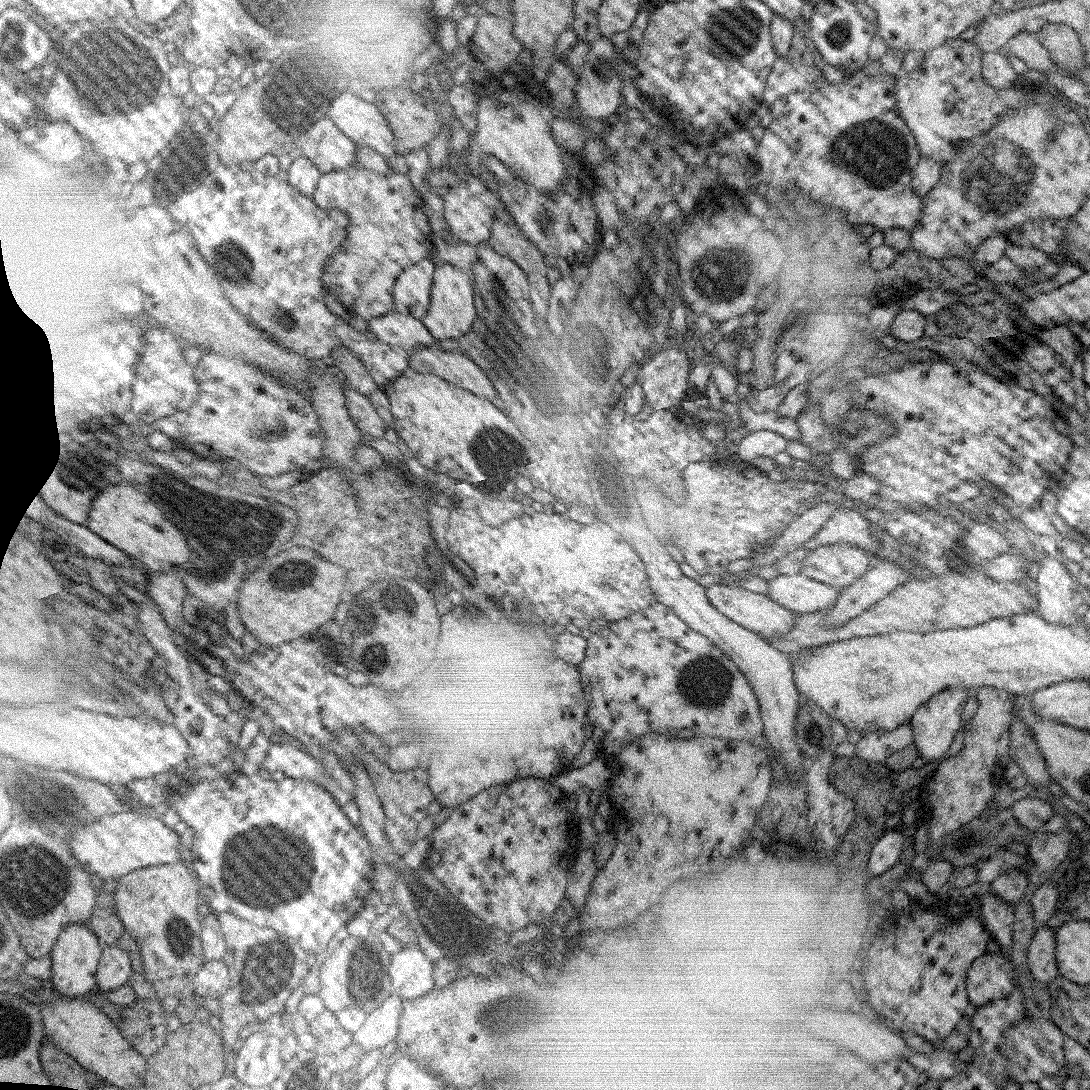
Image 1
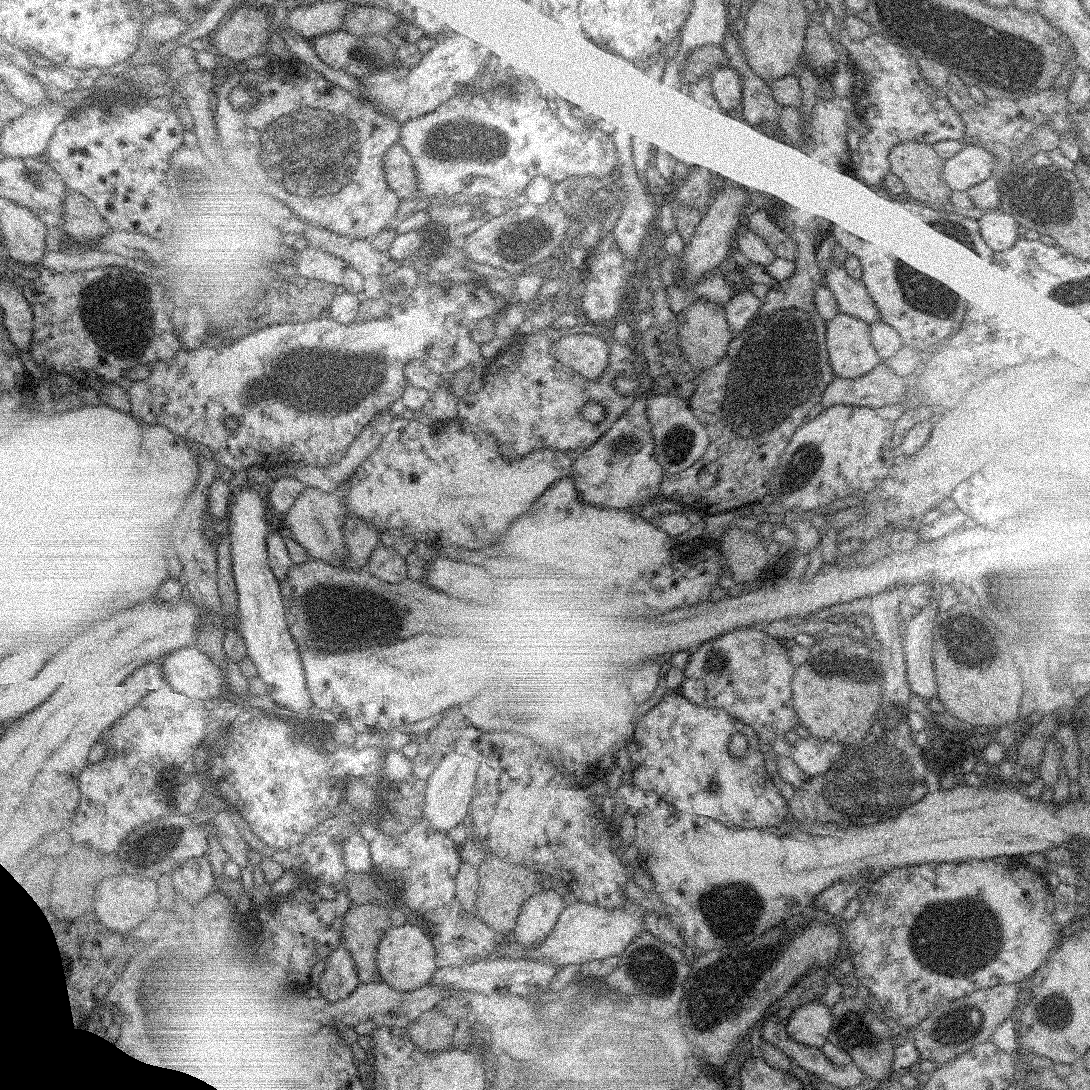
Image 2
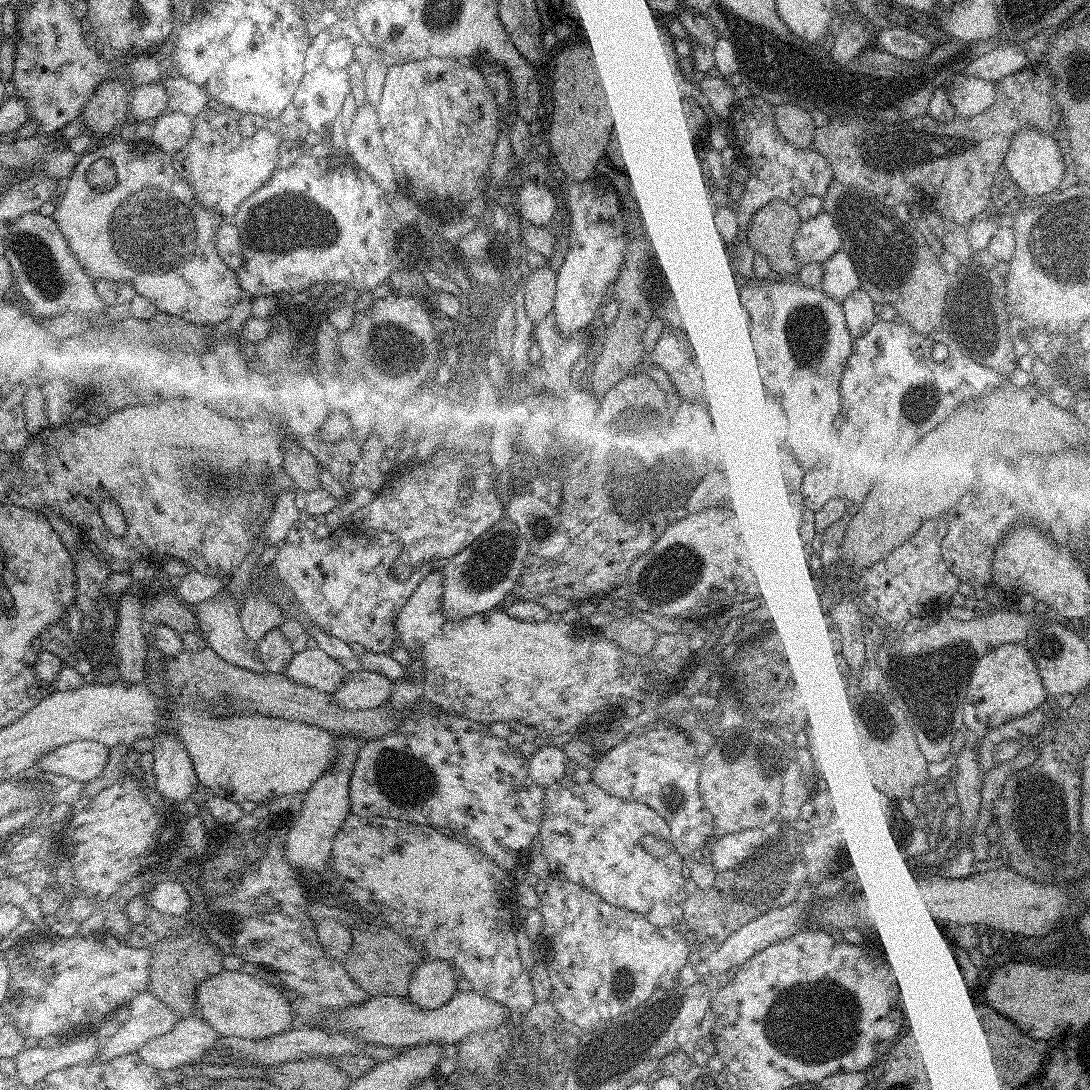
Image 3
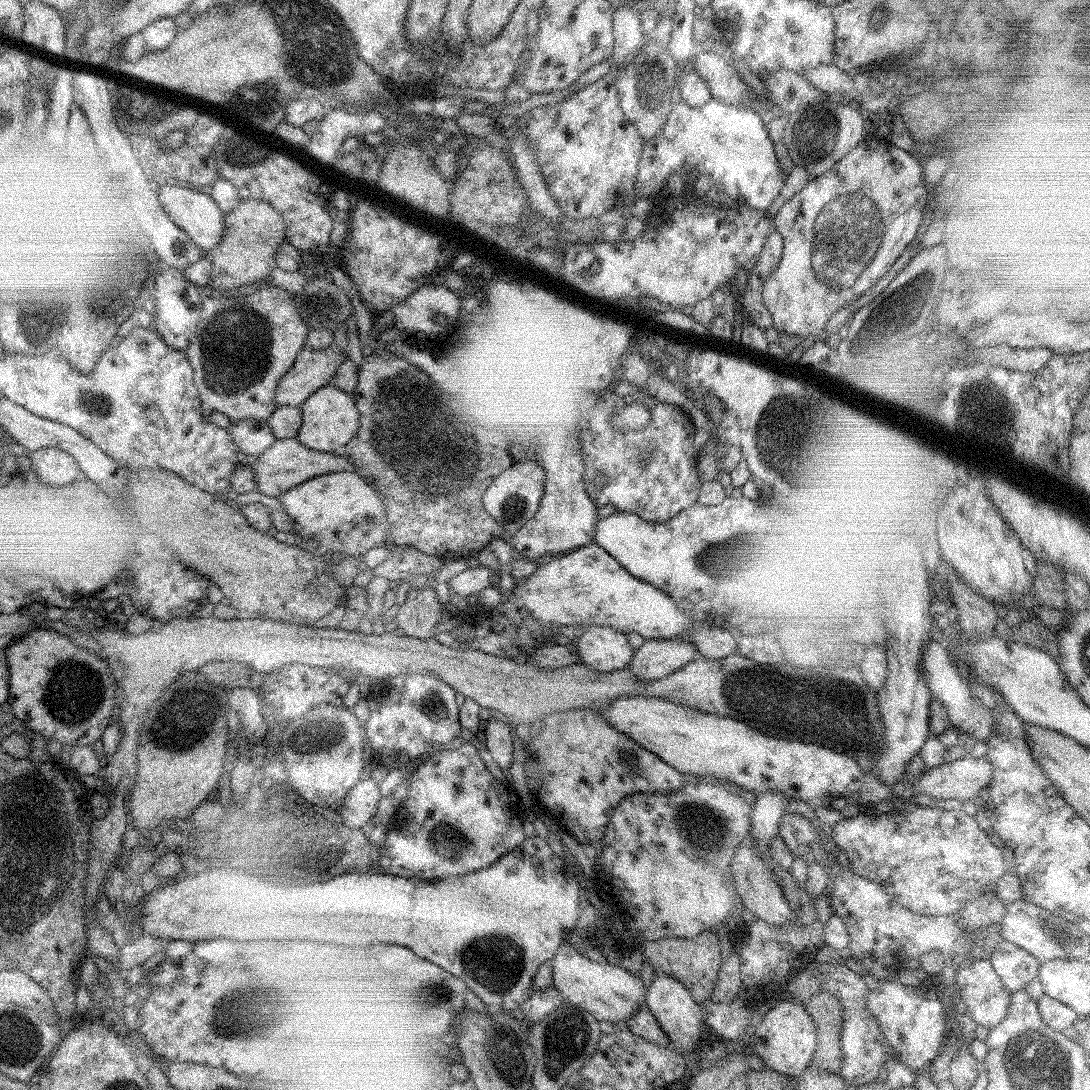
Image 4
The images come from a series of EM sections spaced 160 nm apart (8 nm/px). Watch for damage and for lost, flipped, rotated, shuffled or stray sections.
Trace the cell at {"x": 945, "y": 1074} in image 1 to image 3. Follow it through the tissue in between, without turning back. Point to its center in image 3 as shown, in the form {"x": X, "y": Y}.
{"x": 33, "y": 1065}

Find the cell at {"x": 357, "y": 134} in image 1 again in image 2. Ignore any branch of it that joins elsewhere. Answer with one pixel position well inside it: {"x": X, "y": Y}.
{"x": 973, "y": 166}

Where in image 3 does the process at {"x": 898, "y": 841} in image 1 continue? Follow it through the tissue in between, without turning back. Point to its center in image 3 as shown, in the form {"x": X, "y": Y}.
{"x": 169, "y": 898}

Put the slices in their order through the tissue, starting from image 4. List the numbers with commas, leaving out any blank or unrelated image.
4, 2, 3, 1

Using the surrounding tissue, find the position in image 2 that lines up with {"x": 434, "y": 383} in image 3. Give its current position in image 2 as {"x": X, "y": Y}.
{"x": 578, "y": 271}

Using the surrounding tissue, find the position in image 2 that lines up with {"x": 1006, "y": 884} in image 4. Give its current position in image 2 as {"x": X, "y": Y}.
{"x": 192, "y": 798}

